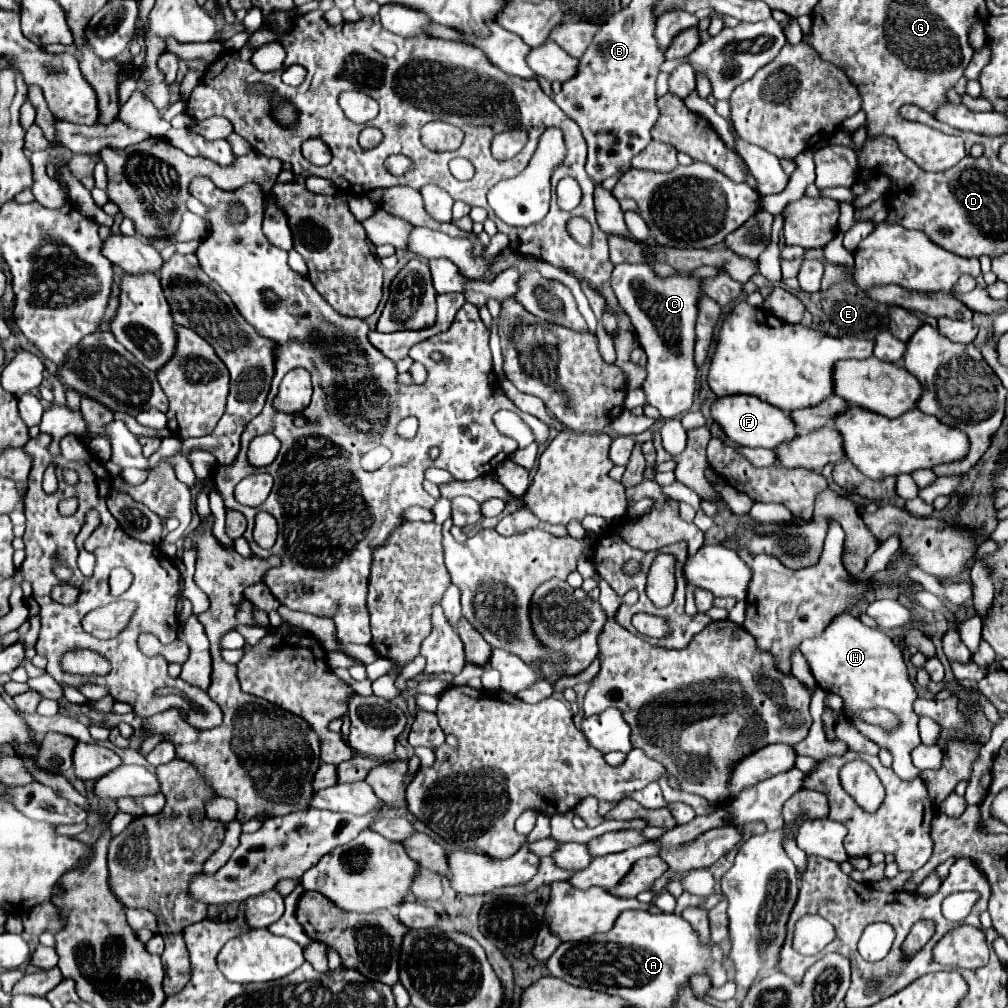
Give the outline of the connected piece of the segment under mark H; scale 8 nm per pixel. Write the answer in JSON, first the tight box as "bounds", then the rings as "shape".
{"bounds":[800,613,920,779],"shape":[[[838,613],[824,627],[824,633],[820,633],[820,637],[802,641],[800,651],[804,653],[816,683],[824,691],[838,693],[844,699],[850,713],[860,711],[860,709],[884,707],[898,717],[898,725],[892,729],[884,729],[880,725],[870,725],[870,723],[858,721],[858,719],[852,719],[852,721],[876,745],[890,749],[890,753],[894,757],[892,769],[900,779],[912,779],[912,777],[920,775],[920,769],[914,767],[914,763],[912,763],[912,751],[920,745],[918,717],[912,711],[912,703],[916,701],[918,693],[908,677],[908,669],[906,669],[900,647],[890,643],[890,637],[888,639],[884,639],[884,637],[888,637],[888,635],[878,629],[866,627],[856,617],[852,617],[848,613]]]}

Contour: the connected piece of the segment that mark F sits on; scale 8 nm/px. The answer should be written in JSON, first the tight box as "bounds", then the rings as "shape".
{"bounds":[710,395,796,449],"shape":[[[732,395],[732,397],[720,397],[712,403],[710,407],[712,419],[722,427],[726,437],[742,447],[766,447],[774,449],[784,441],[790,441],[796,435],[794,423],[790,419],[788,411],[776,409],[758,397],[748,397],[748,395]]]}

